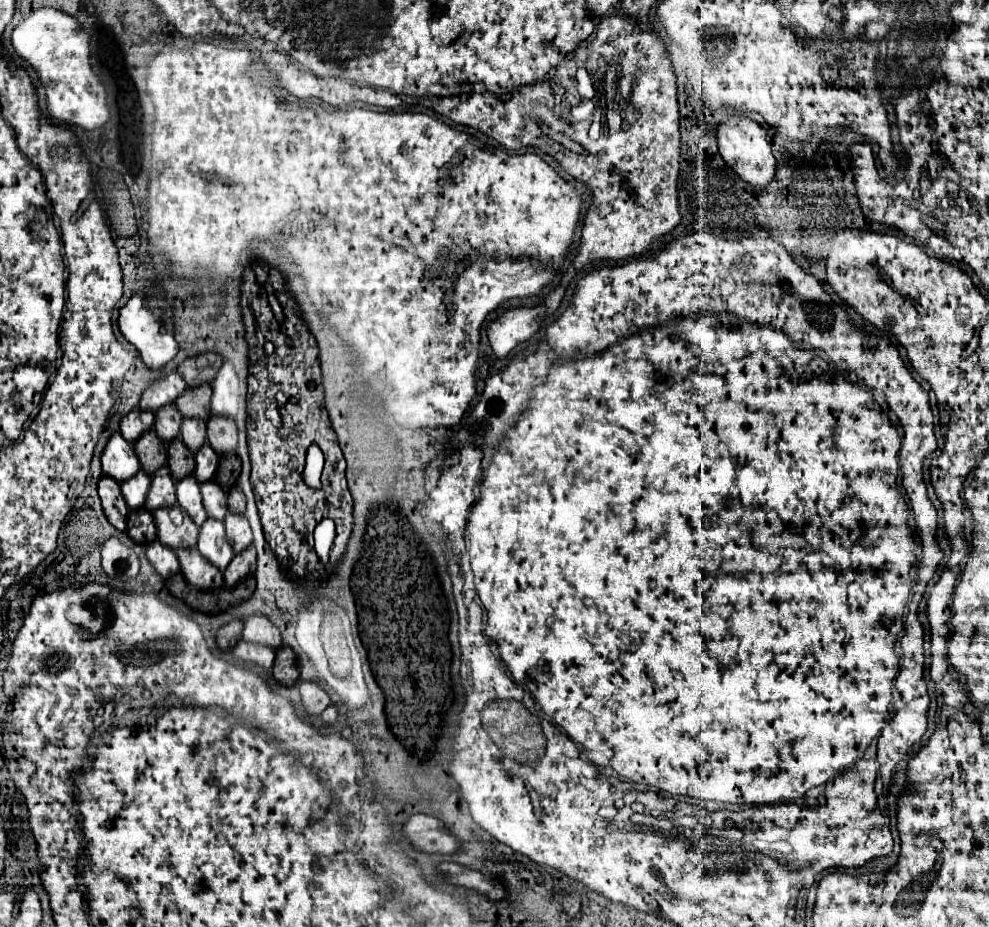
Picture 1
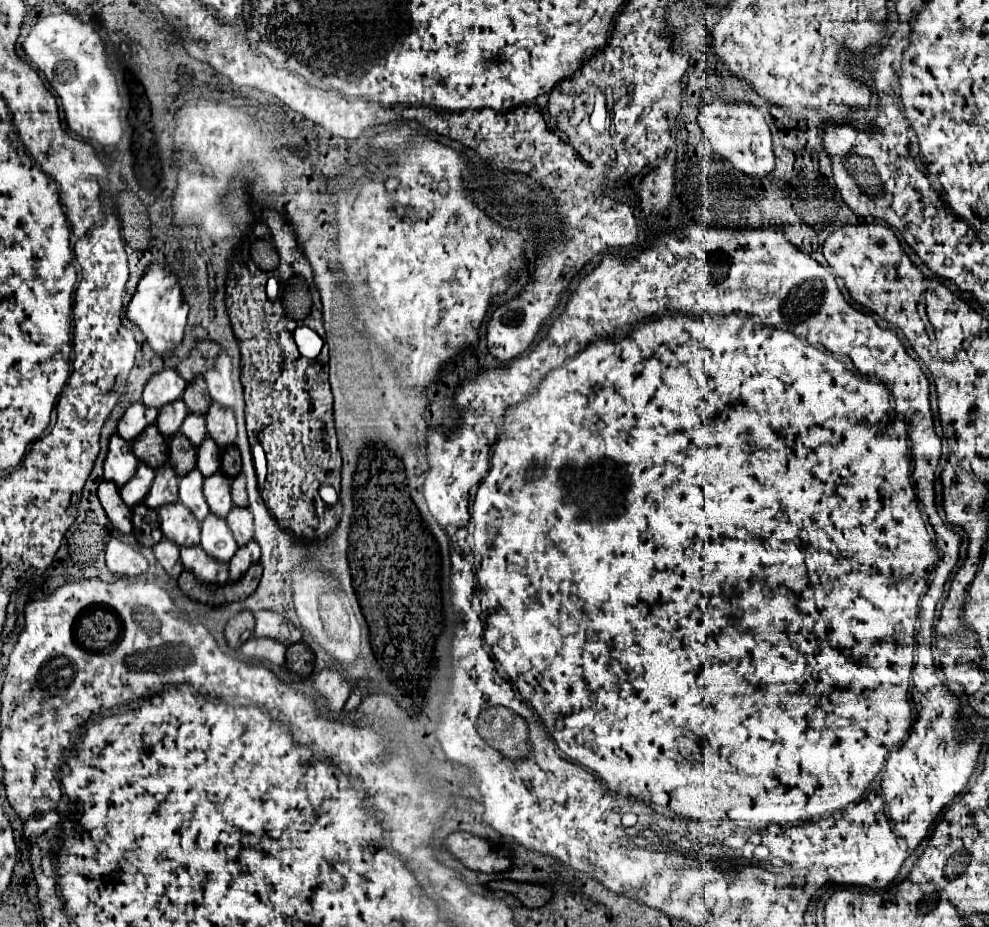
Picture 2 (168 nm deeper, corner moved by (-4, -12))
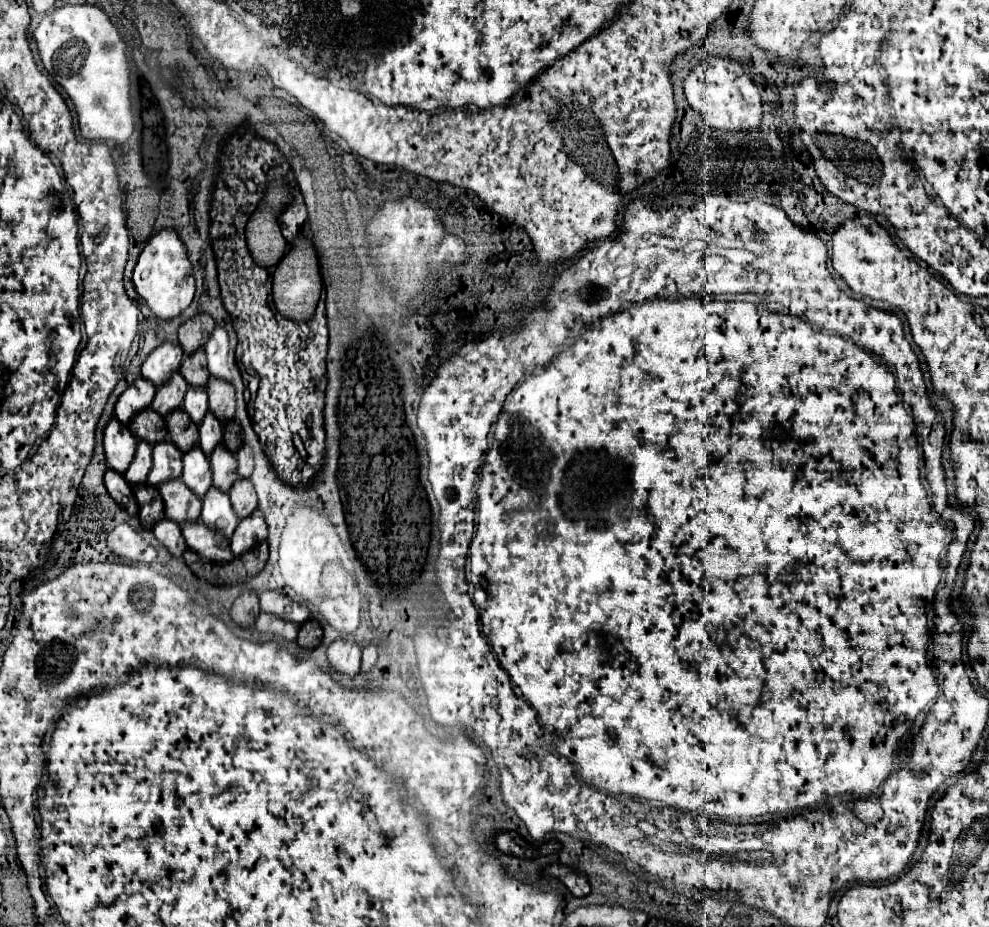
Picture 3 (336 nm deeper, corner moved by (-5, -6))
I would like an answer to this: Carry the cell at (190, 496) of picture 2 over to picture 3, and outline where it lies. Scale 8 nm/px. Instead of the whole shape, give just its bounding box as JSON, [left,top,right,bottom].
[181,446,213,498]

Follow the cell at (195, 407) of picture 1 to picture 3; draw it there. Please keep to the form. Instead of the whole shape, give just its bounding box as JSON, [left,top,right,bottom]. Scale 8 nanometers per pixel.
[179,348,209,386]

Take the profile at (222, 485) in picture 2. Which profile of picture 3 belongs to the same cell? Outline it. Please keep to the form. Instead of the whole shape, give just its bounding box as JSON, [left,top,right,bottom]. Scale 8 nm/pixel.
[209,444,239,490]

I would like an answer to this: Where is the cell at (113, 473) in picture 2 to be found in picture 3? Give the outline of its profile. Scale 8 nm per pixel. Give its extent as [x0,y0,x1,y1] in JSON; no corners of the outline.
[105,416,137,474]

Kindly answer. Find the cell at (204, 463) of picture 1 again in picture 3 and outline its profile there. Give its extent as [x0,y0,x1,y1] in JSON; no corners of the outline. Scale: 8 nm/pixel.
[199,412,223,454]

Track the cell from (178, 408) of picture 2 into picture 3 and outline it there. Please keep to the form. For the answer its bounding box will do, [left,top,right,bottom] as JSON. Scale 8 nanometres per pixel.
[151,372,189,416]

